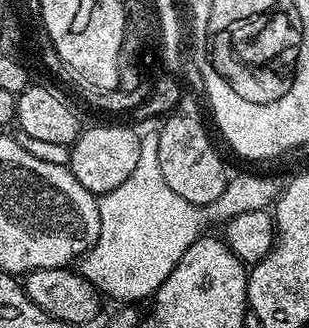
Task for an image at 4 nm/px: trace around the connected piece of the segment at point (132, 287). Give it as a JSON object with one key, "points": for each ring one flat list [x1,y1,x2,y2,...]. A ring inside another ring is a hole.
{"points":[[143,133,141,140,140,161,132,176,128,176,120,188,98,198,100,236,76,266,79,274,105,293,107,290,112,297,119,298,122,304,138,304,134,302,155,294,160,284,168,280,172,268,176,268,187,248,203,237,206,221,225,224,242,212,273,207,280,193,279,183,262,174,238,174,227,181,224,192,216,201,209,202,204,208,194,206,164,184,157,133]]}

